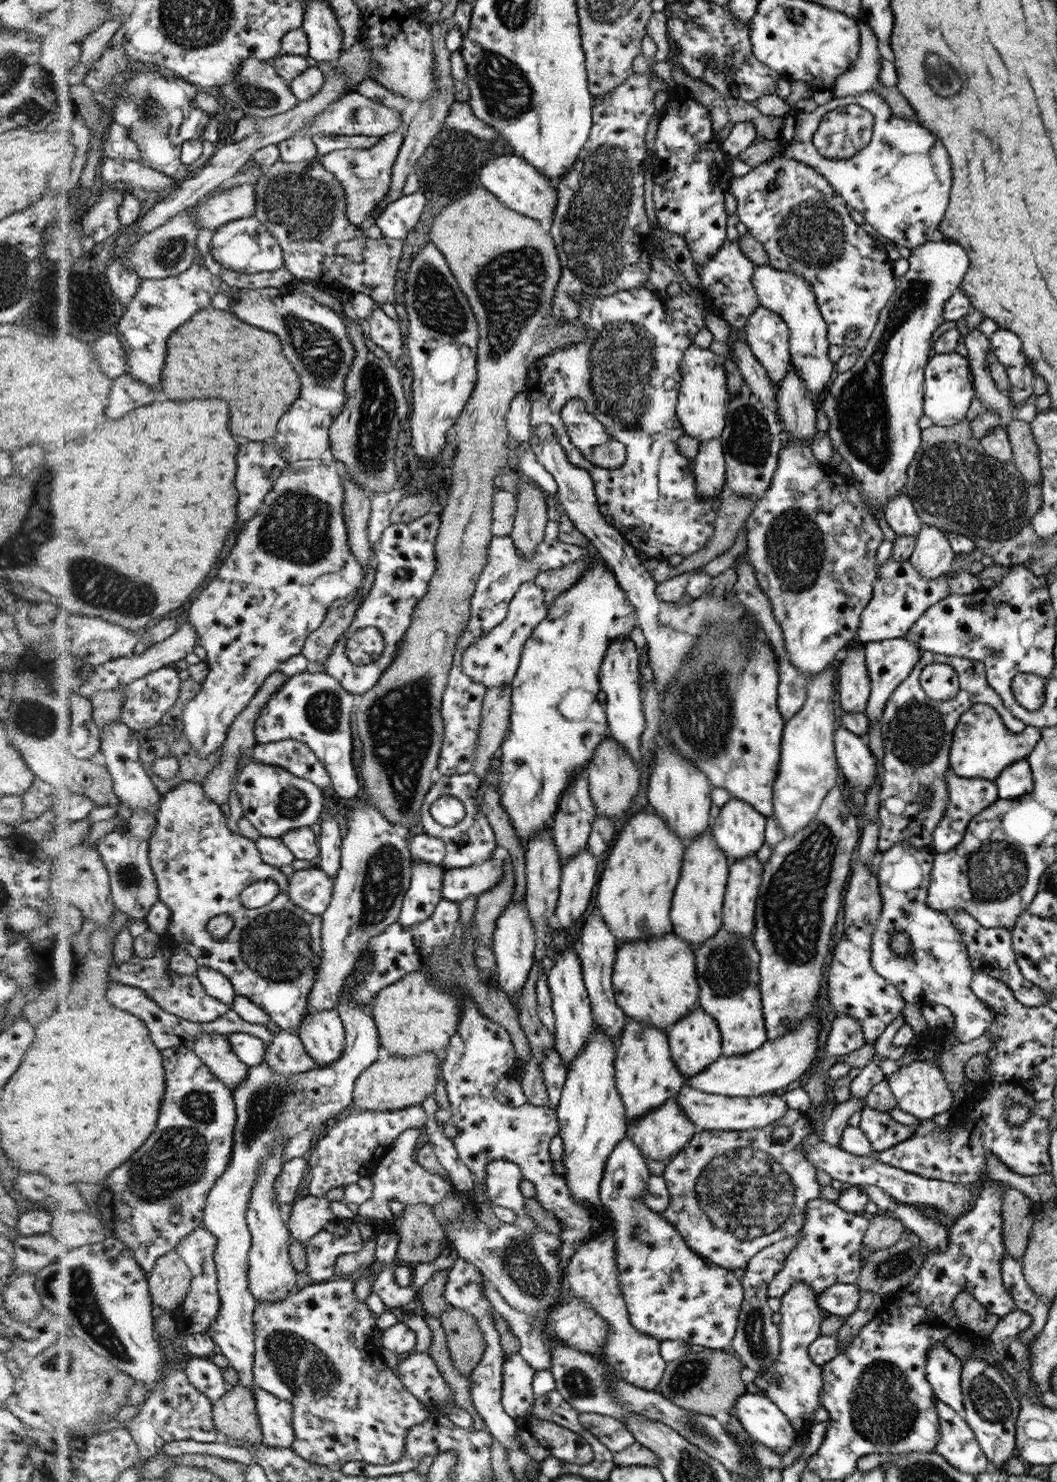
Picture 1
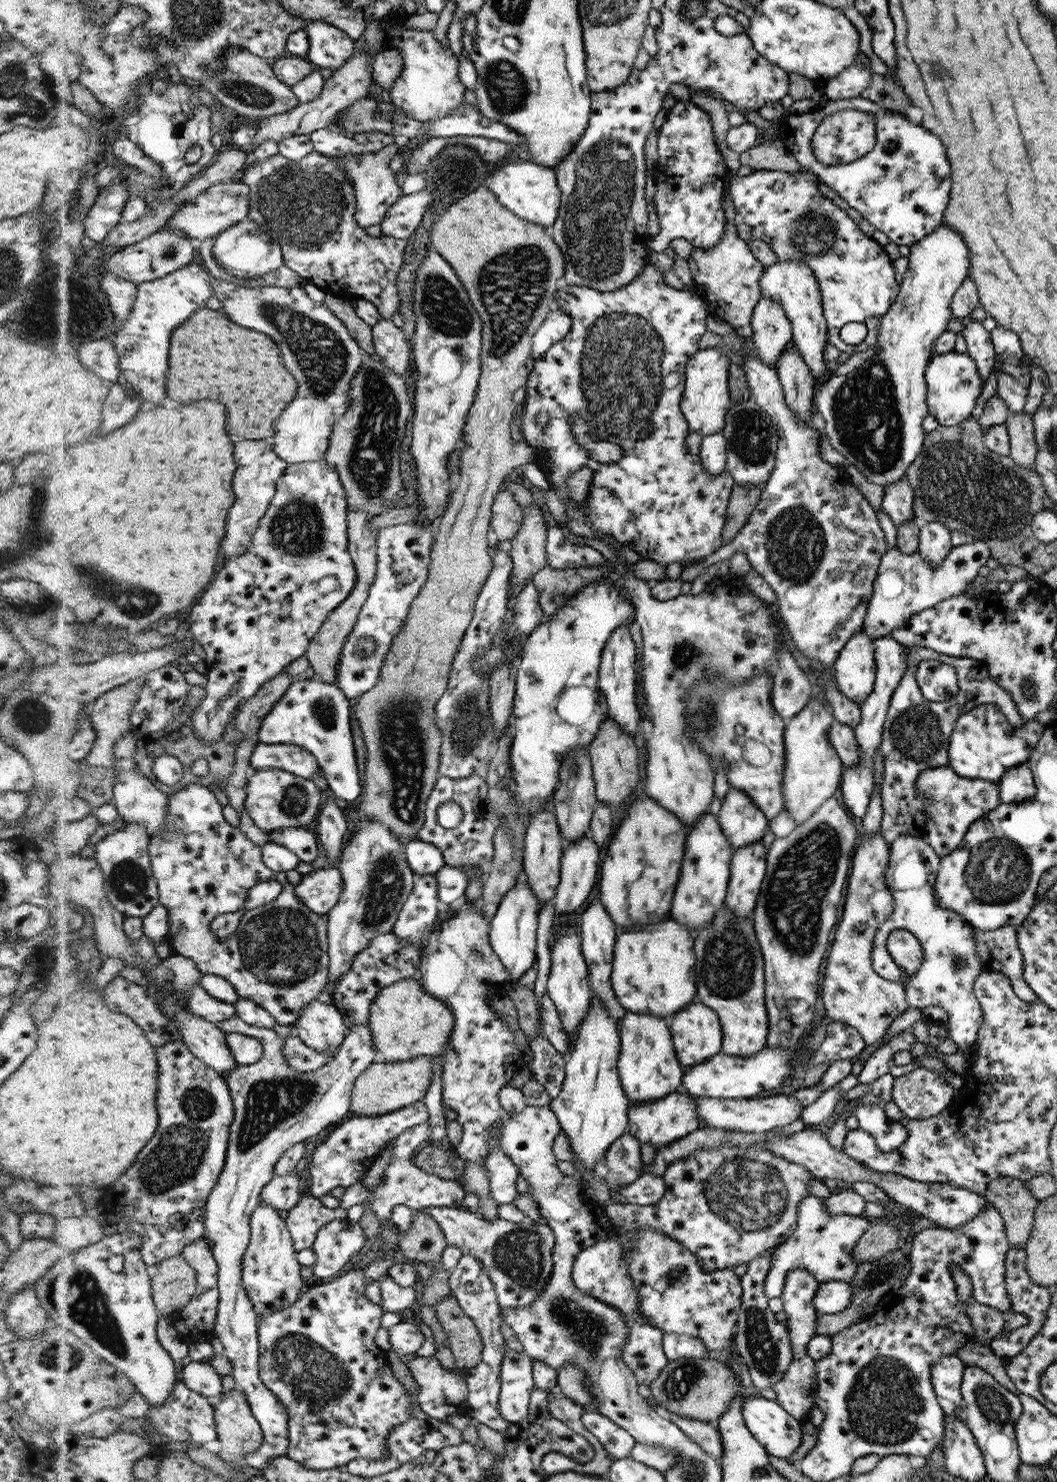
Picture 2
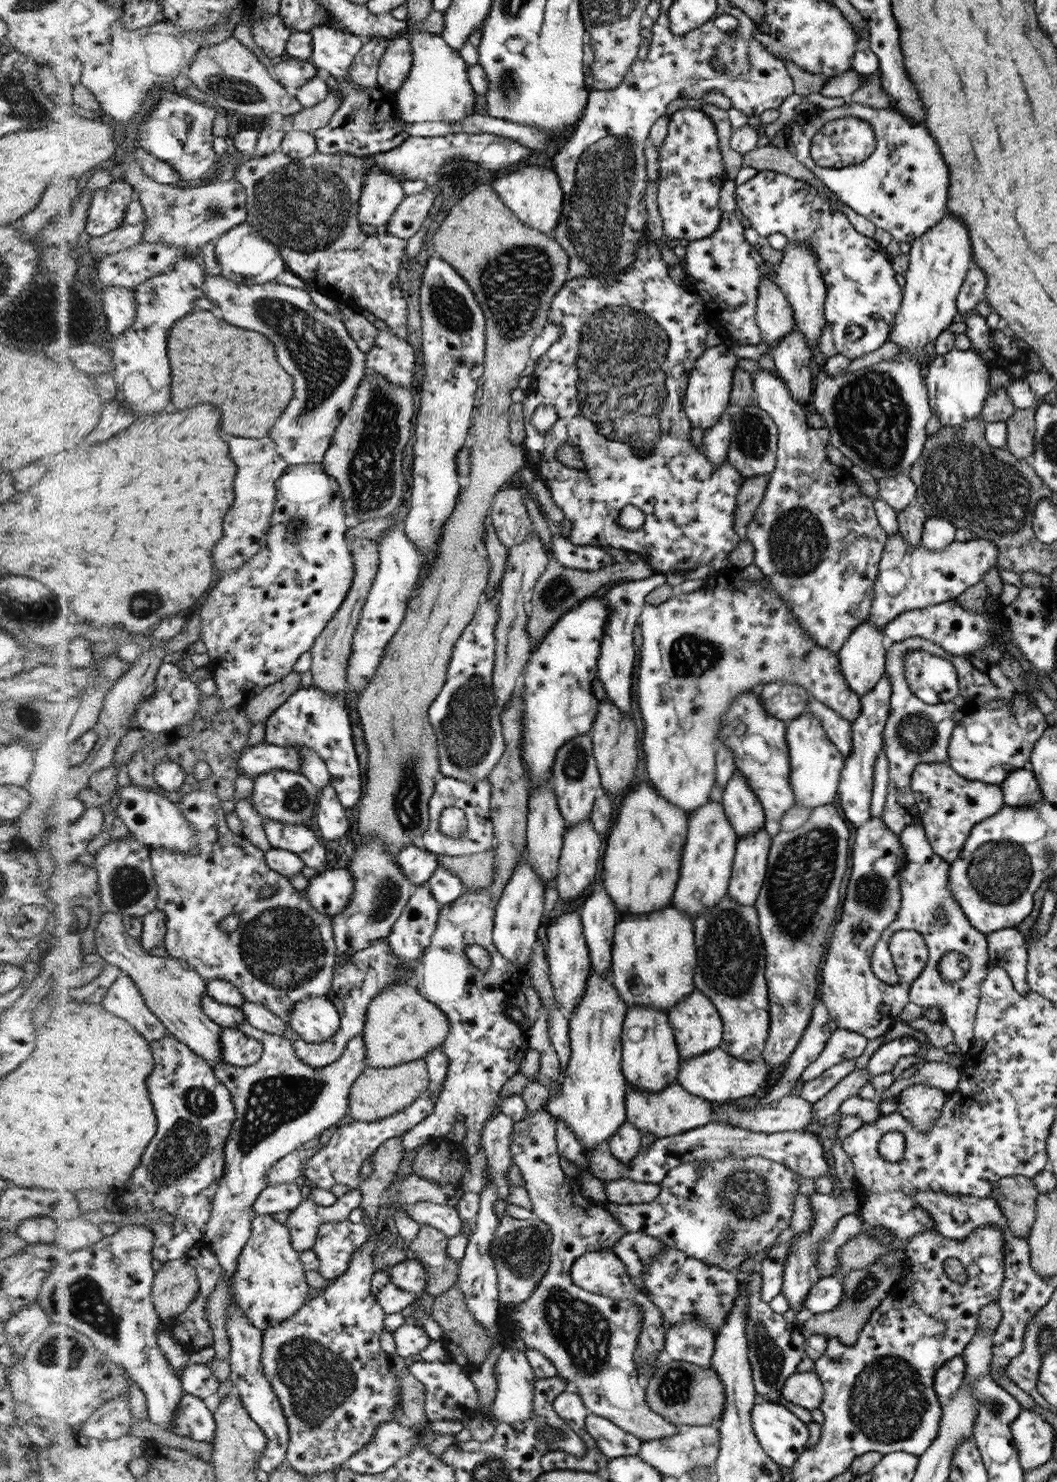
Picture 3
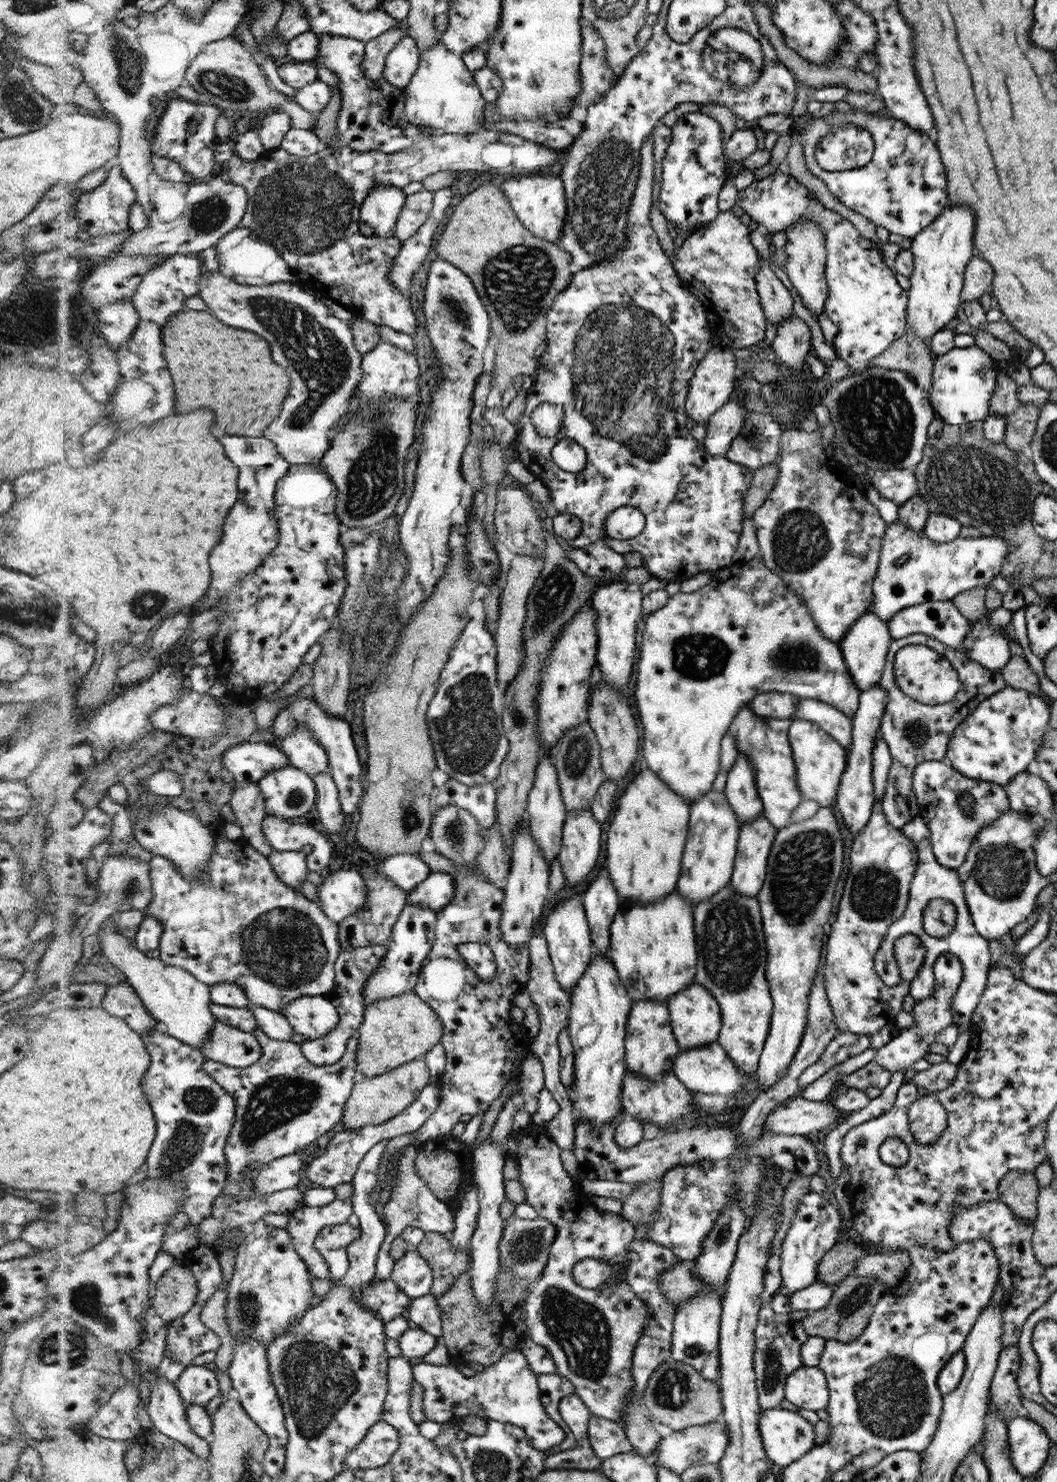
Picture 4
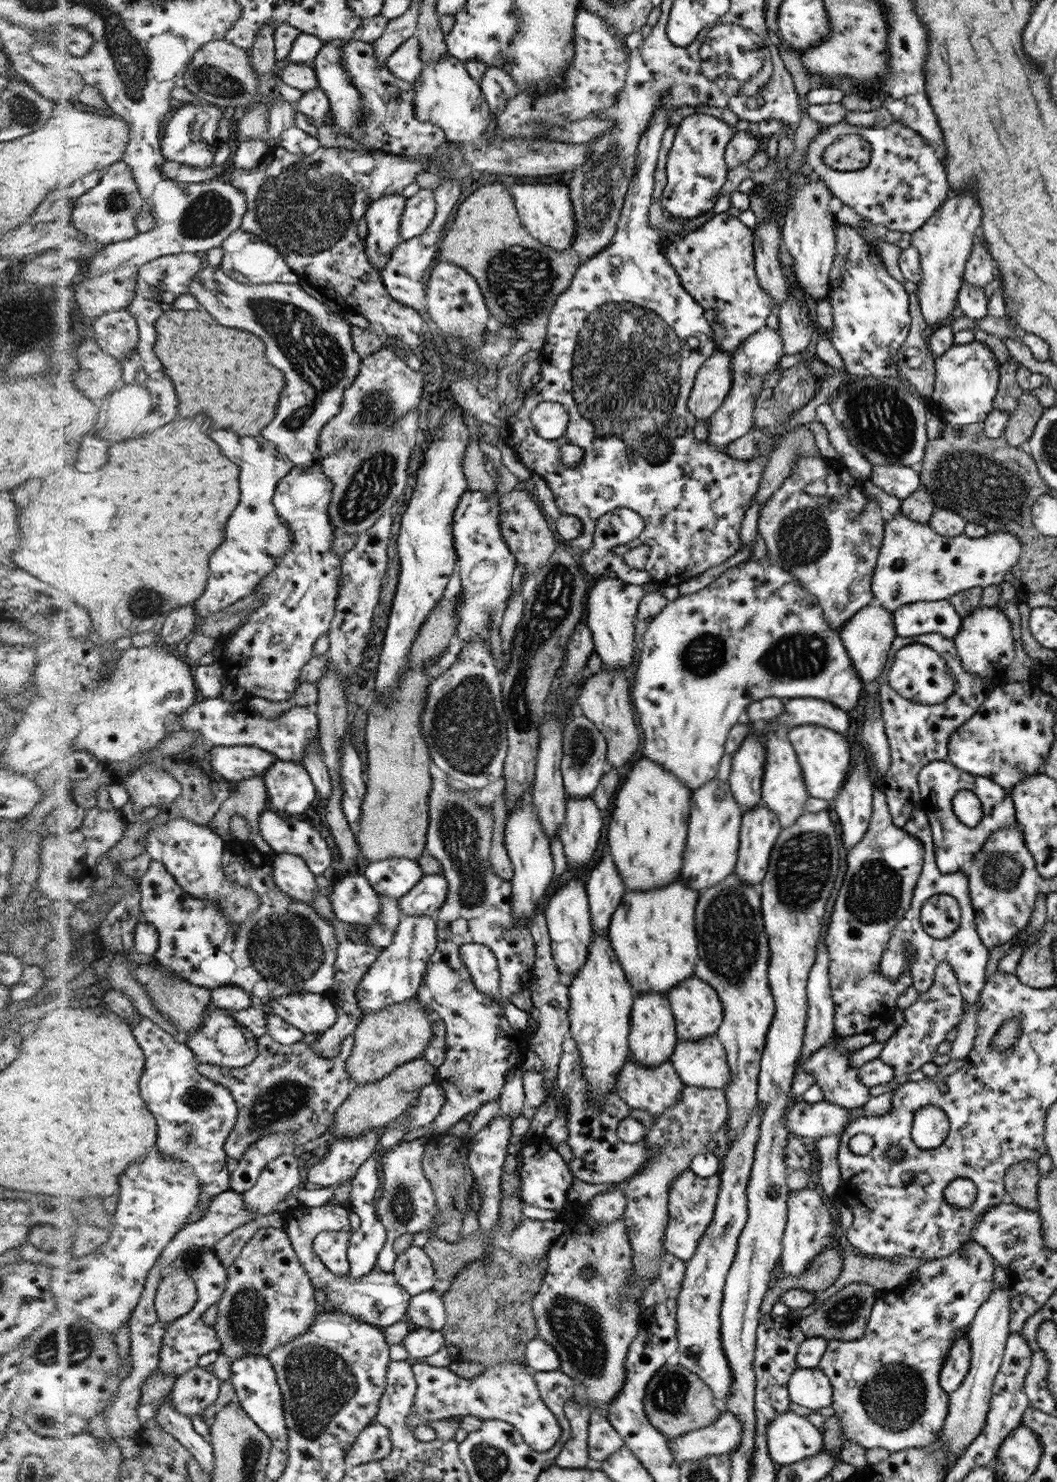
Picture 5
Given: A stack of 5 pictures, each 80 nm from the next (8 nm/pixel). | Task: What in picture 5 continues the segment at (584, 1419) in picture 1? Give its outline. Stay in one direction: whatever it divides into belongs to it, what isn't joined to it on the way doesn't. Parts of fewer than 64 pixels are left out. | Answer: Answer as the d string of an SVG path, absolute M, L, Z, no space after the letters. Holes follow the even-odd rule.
M592 1413L590 1416L587 1444L588 1457L592 1466L597 1466L609 1459L620 1448L626 1448L626 1442L610 1425L605 1414L600 1413Z

